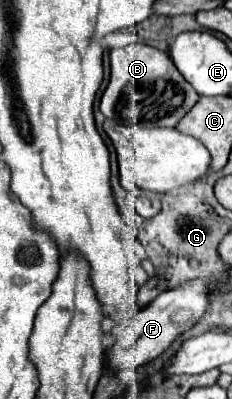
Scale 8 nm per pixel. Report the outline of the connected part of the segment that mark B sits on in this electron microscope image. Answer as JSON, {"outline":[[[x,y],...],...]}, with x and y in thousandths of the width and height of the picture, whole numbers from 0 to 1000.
{"outline":[[[578,105],[474,130],[474,206],[431,246],[431,281],[509,311],[655,311],[655,321],[759,321],[767,301],[853,256],[853,231],[759,175],[724,130]]]}

